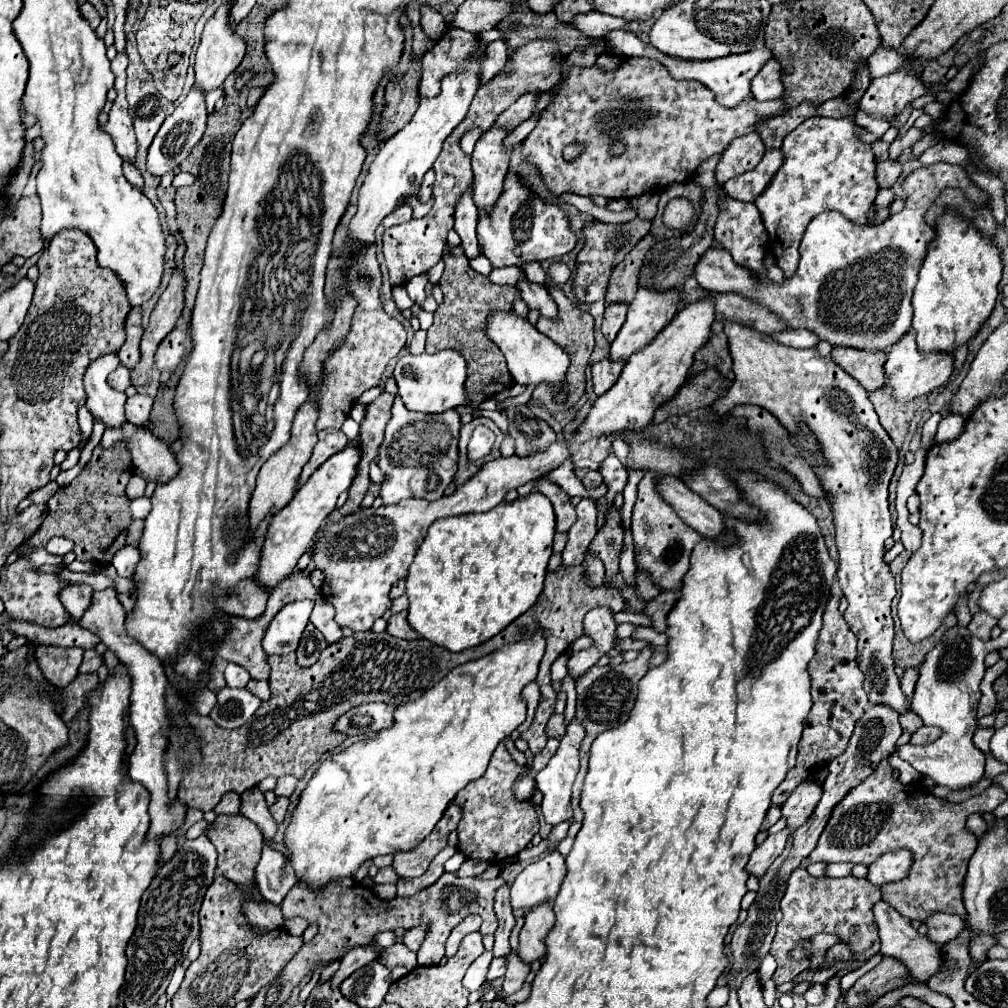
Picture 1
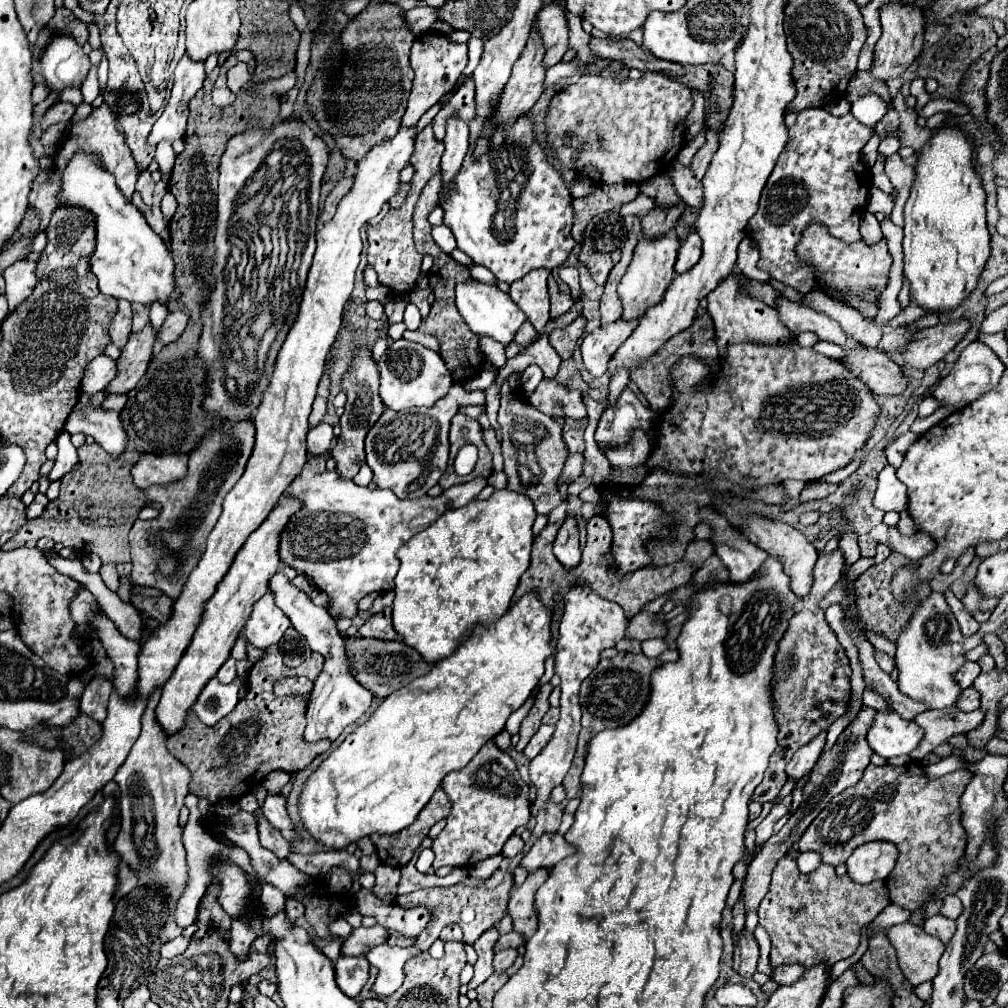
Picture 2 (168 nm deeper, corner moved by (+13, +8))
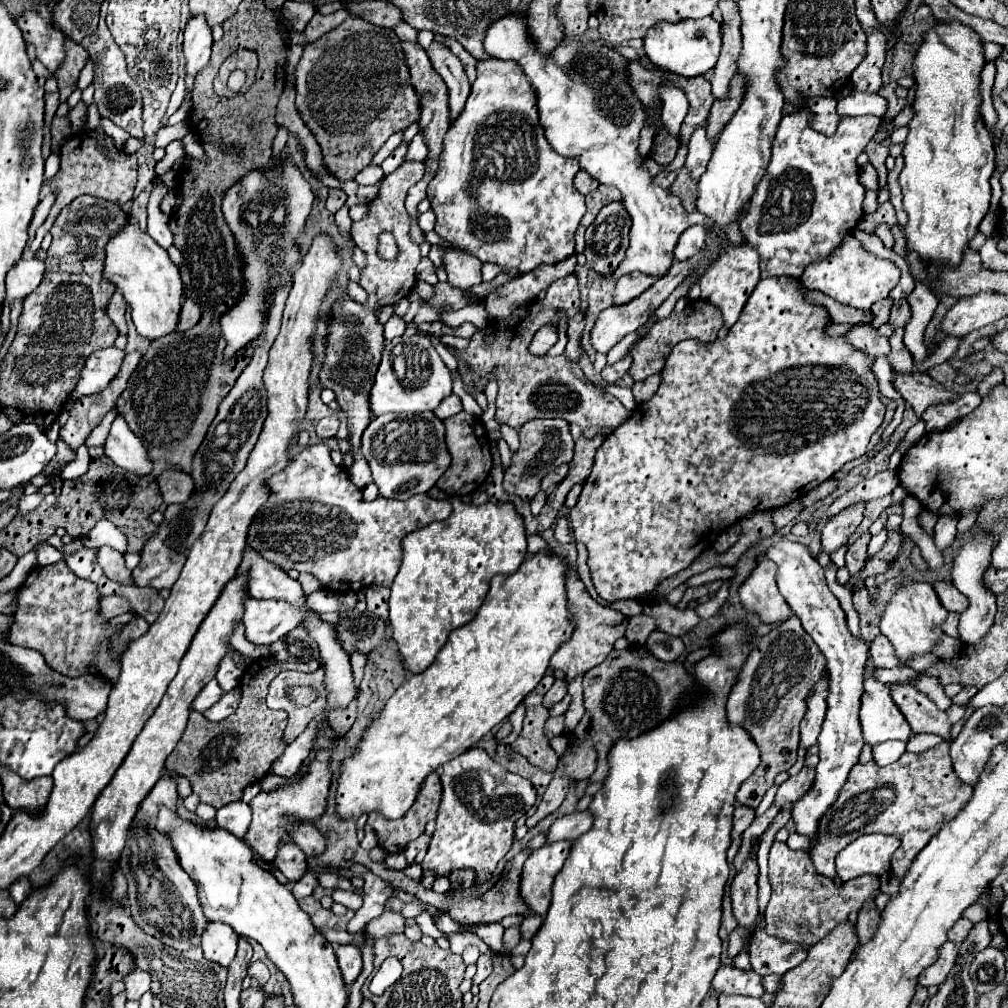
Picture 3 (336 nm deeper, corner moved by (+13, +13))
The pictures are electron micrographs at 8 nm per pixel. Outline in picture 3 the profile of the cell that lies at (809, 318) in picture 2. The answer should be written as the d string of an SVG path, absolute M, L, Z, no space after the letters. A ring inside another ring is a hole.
M854 325L844 333L844 339L850 345L854 345L858 351L866 353L868 357L878 357L878 355L890 353L888 339L882 337L872 325Z

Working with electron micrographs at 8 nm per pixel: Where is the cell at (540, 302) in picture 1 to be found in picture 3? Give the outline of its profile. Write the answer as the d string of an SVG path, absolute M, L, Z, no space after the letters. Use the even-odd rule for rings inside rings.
M490 57L490 59L482 59L476 63L476 71L478 77L472 83L472 91L470 97L466 101L466 107L462 111L462 115L450 125L450 131L446 133L444 139L444 151L440 155L440 165L438 165L438 173L436 177L430 181L428 185L428 199L432 203L432 211L436 213L436 227L434 231L444 237L446 241L450 241L452 245L460 247L462 251L478 257L480 261L490 261L496 263L504 269L518 269L520 273L528 273L532 269L536 269L538 265L544 263L558 263L566 257L570 257L574 253L574 231L582 219L582 215L586 213L586 205L584 205L584 195L580 195L572 183L574 175L578 173L578 163L576 159L566 159L562 155L558 155L546 135L544 135L544 127L540 125L540 115L538 115L538 97L536 91L532 87L532 83L526 79L524 71L518 69L518 65L514 61L502 61L498 57Z

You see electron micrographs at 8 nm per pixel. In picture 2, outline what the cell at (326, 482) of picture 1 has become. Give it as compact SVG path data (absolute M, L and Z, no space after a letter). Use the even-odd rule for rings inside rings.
M282 496L280 504L270 512L270 516L260 524L258 530L254 530L250 534L246 544L240 548L228 574L218 584L214 596L208 600L208 604L204 608L204 616L200 620L200 626L196 628L194 638L192 638L190 646L186 648L182 660L178 662L174 674L164 684L160 704L156 706L156 722L164 728L164 732L168 736L178 732L178 728L182 728L182 724L186 724L186 712L194 706L194 702L196 702L198 694L202 692L202 688L206 686L206 682L212 680L216 676L216 672L220 670L220 666L228 660L230 650L232 650L236 638L240 636L242 628L246 626L246 620L250 618L250 612L252 612L252 606L256 604L256 600L260 600L268 592L268 582L278 572L278 566L280 566L278 536L280 536L282 528L286 526L288 518L298 510L300 510L298 500L292 500L292 498L284 500L284 496Z

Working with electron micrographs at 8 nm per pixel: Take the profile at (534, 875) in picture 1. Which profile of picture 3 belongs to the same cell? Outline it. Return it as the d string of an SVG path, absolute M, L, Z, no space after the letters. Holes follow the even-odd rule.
M588 811L582 813L570 813L564 817L558 817L550 831L546 833L546 843L556 843L556 841L574 841L582 833L586 833L592 827L592 815Z

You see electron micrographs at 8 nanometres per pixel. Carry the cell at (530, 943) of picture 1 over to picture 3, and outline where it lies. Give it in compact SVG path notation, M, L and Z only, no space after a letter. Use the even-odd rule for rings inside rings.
M550 843L534 851L526 863L520 881L520 897L526 903L530 915L546 915L552 897L552 881L562 869L570 843Z

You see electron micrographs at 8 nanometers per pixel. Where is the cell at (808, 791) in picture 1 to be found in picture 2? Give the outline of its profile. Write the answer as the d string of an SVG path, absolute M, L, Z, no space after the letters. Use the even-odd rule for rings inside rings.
M820 732L814 740L810 740L810 744L802 746L802 748L792 756L792 760L790 760L788 766L786 766L786 772L788 772L790 778L798 780L798 778L802 778L806 772L810 772L810 770L814 768L814 764L816 764L818 758L820 758L820 752L822 752L822 748L824 748L824 740L826 740L826 732Z

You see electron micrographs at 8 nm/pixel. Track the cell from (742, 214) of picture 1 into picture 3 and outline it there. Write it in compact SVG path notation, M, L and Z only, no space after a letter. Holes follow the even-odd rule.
M770 277L762 279L754 293L750 295L750 303L746 303L738 323L728 331L724 339L716 339L714 343L702 341L682 341L678 343L666 359L662 369L662 383L656 391L656 397L638 405L632 411L630 421L622 425L614 435L606 437L602 447L596 451L596 461L590 477L584 483L578 503L570 509L570 523L574 529L576 541L584 543L588 549L588 565L592 571L594 587L602 599L608 603L618 599L638 599L650 601L656 585L686 569L704 549L706 541L714 541L724 529L734 525L736 521L768 509L778 509L794 499L800 499L808 491L816 489L820 483L830 479L836 471L840 471L848 461L858 459L866 453L866 445L872 433L882 425L884 417L880 417L880 389L874 373L870 371L870 361L864 353L850 347L844 337L824 337L824 325L828 321L828 311L820 305L806 303L804 285L790 277Z

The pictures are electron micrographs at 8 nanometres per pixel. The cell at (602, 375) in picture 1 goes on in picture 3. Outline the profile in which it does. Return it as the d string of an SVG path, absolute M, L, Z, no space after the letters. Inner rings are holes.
M699 251L698 255L690 257L688 261L674 263L674 265L670 267L670 271L668 271L662 279L658 279L648 291L644 291L642 295L638 295L638 297L632 299L630 303L612 305L612 307L604 309L604 311L600 313L600 317L598 317L598 321L596 321L594 329L592 329L592 333L590 333L590 343L592 343L592 347L594 347L598 353L608 353L608 351L610 351L618 341L622 341L628 333L632 333L632 331L636 331L638 327L642 327L642 325L648 321L650 313L656 311L656 309L666 301L666 297L682 283L682 279L690 273L690 269L694 269L694 263L699 263L702 259L704 259L704 253Z

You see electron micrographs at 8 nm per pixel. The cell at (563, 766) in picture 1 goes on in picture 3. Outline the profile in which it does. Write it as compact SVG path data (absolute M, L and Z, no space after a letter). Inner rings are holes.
M568 567L568 571L566 571L566 591L568 591L568 611L570 611L572 619L576 621L576 627L574 627L570 639L564 641L560 645L560 649L552 655L550 667L554 671L564 671L564 675L566 675L564 681L566 681L566 685L570 685L576 677L584 675L586 671L600 665L608 657L608 653L614 649L614 641L624 635L624 631L628 627L628 617L624 613L620 613L618 609L600 605L596 599L592 599L574 567Z

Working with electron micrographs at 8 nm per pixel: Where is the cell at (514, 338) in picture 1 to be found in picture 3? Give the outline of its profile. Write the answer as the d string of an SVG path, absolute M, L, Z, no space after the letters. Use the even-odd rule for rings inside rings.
M446 249L444 265L446 265L446 273L448 273L448 283L452 287L464 291L464 297L468 299L468 305L484 303L482 297L478 297L470 291L472 287L482 283L482 275L480 275L480 265L482 263L474 255L468 255L464 251Z

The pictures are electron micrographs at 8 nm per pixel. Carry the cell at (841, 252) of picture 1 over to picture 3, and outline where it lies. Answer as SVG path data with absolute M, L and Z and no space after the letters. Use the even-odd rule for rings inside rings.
M702 225L688 227L680 235L680 241L678 241L676 249L674 249L676 261L684 261L684 259L690 259L692 255L696 255L704 245L704 233L706 233L706 229Z

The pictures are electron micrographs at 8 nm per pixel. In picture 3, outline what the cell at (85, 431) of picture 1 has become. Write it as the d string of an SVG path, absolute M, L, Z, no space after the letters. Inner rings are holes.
M58 439L58 453L54 455L54 459L50 461L50 465L42 471L46 477L50 477L50 485L52 487L60 487L60 483L62 483L62 479L60 479L60 473L58 471L62 471L68 463L72 463L74 461L74 457L76 457L76 451L68 445L68 443L64 443L62 439Z

